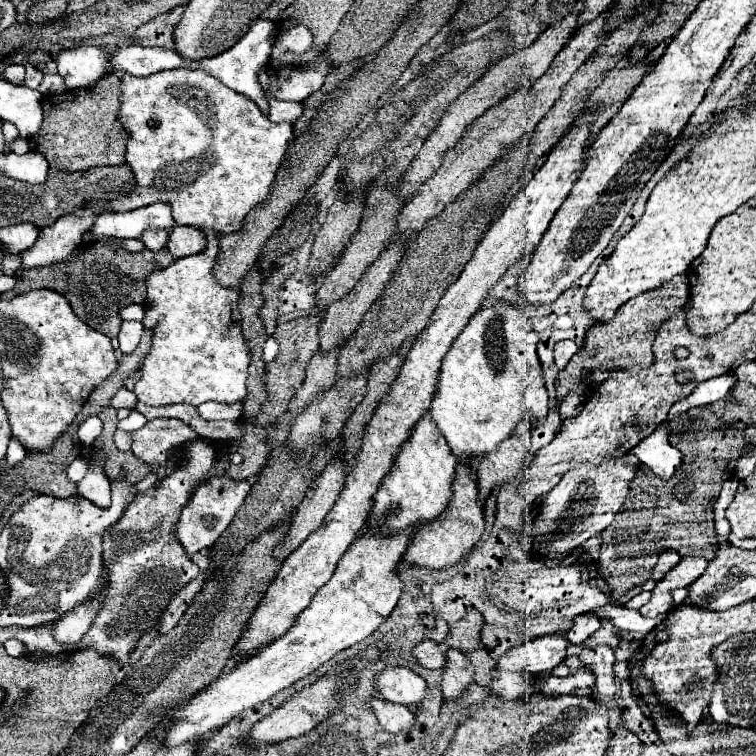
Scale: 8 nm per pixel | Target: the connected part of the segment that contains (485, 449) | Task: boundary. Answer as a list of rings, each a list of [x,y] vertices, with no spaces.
[[[495,303],[487,309],[479,309],[463,333],[453,341],[449,353],[443,359],[437,393],[429,405],[429,415],[447,439],[457,463],[469,465],[473,459],[487,457],[493,449],[497,449],[497,445],[501,445],[501,441],[505,441],[505,437],[513,435],[513,429],[527,415],[533,415],[537,421],[545,419],[549,411],[549,397],[537,357],[537,341],[539,337],[533,331],[527,313],[509,303]]]

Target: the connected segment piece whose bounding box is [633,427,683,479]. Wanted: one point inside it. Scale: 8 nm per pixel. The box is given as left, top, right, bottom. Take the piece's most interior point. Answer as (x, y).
(655, 451)

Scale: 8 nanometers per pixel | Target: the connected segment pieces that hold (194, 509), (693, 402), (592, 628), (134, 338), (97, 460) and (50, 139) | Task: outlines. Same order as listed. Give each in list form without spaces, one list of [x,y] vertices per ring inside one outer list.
[[[227,475],[223,477],[211,477],[207,479],[203,485],[199,485],[189,501],[189,505],[183,509],[181,513],[181,519],[179,523],[175,525],[175,535],[179,537],[181,545],[185,547],[185,551],[189,555],[205,549],[205,547],[211,547],[219,535],[229,527],[229,523],[233,521],[237,509],[241,507],[241,503],[245,501],[247,493],[249,493],[251,485],[243,479],[243,481],[235,481]]]
[[[734,374],[716,376],[713,377],[713,379],[707,379],[705,383],[699,383],[699,385],[695,387],[695,391],[693,391],[687,399],[683,399],[683,401],[679,401],[679,403],[675,403],[675,405],[671,407],[669,417],[671,417],[671,415],[685,413],[685,411],[689,411],[689,409],[693,409],[693,407],[709,405],[709,403],[713,403],[713,401],[723,399],[737,381],[737,378],[731,375]]]
[[[587,613],[577,615],[577,617],[575,617],[575,625],[573,625],[573,629],[569,631],[569,641],[571,641],[573,645],[581,645],[581,643],[583,643],[585,639],[589,639],[599,627],[601,627],[601,619],[599,619],[599,617],[587,615]]]
[[[123,321],[119,331],[119,349],[121,353],[133,353],[139,345],[139,339],[143,335],[143,323],[137,321]]]
[[[87,447],[85,459],[89,463],[89,473],[77,485],[79,495],[99,507],[109,507],[111,505],[111,487],[109,487],[111,481],[109,481],[109,477],[105,477],[105,467],[103,467],[105,451],[97,449],[97,447]]]
[[[117,75],[105,77],[93,89],[65,91],[59,95],[45,95],[43,105],[43,125],[37,135],[29,139],[29,147],[47,157],[49,167],[75,173],[89,167],[107,167],[125,163],[125,141],[129,141],[129,131],[121,127],[117,111],[121,107],[121,79]]]

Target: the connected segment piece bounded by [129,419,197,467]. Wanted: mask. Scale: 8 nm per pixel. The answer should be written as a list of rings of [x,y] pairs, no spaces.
[[[153,419],[145,427],[129,433],[133,439],[131,451],[153,467],[163,467],[167,451],[183,441],[197,437],[181,419]]]

